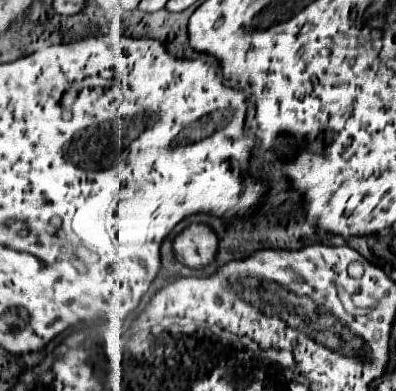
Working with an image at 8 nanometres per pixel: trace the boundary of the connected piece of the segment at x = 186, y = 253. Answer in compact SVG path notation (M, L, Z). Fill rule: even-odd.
M189 224L173 240L177 260L191 268L209 264L217 254L217 236L207 224Z

